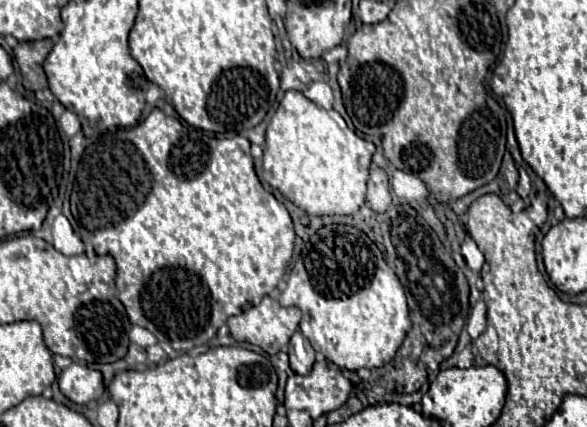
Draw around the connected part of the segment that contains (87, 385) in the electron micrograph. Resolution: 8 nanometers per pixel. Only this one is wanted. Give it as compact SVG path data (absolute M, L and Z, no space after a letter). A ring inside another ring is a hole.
M80 364L68 366L58 378L58 386L60 392L74 404L88 404L92 400L98 400L104 392L102 374Z

